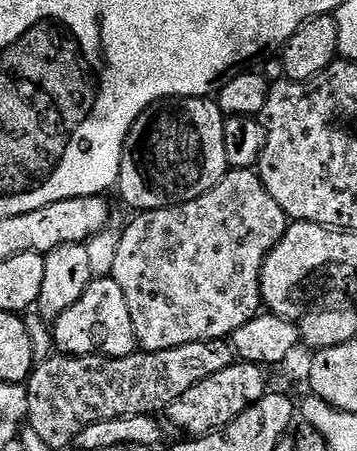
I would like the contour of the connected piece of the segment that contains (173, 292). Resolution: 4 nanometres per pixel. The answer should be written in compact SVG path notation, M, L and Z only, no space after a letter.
M227 169L226 174L204 196L200 196L191 202L185 202L179 206L169 206L163 210L147 210L134 216L127 230L121 231L119 248L116 251L116 262L112 277L120 288L124 288L124 300L128 300L128 312L132 312L132 328L143 351L167 350L176 348L180 344L192 344L193 342L209 342L211 338L229 339L248 320L258 317L262 306L262 265L264 260L276 248L276 244L284 236L288 219L284 208L272 200L268 188L258 179L254 170Z

